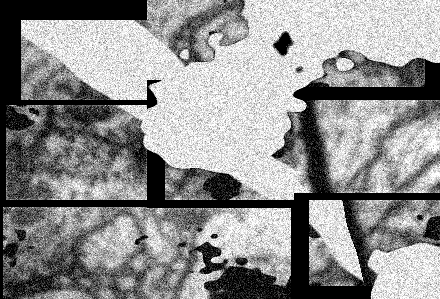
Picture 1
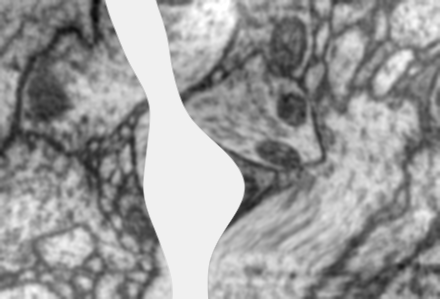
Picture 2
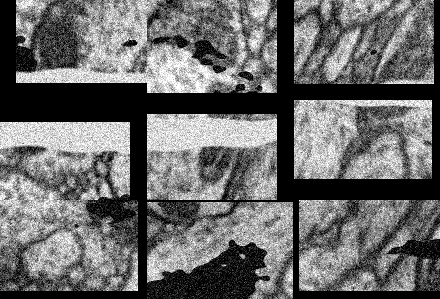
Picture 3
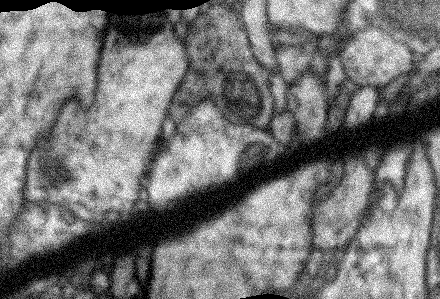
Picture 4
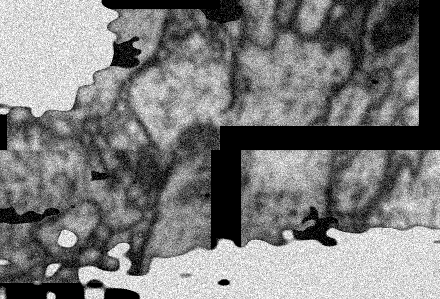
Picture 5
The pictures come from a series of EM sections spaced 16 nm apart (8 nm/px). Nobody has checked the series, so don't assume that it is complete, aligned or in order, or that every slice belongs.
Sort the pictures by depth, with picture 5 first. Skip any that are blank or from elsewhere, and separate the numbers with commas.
5, 4, 2, 1, 3

